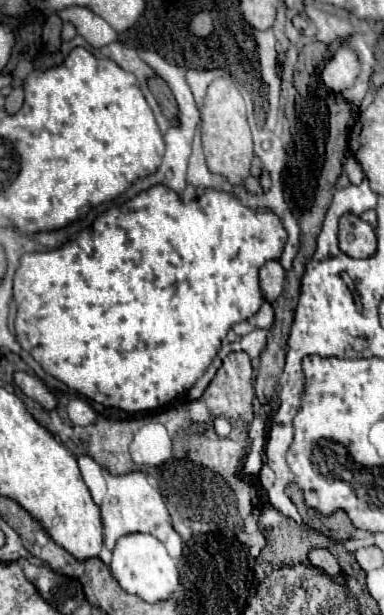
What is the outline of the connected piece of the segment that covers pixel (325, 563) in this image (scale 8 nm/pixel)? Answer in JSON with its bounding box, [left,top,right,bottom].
[309,548,341,578]

